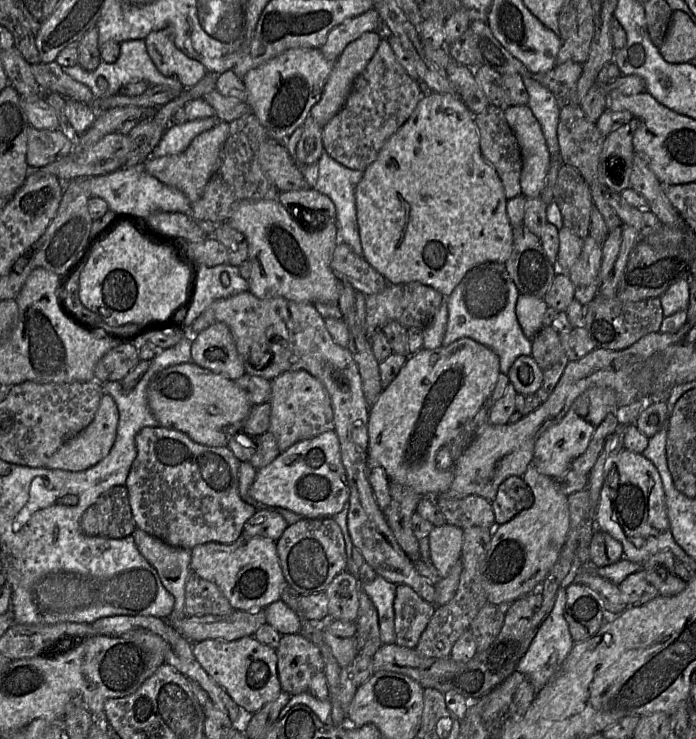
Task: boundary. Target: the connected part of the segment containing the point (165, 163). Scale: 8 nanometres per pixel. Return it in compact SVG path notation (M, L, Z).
M219 121L213 128L196 136L183 152L161 157L151 156L145 161L145 169L148 174L163 184L181 191L189 202L194 204L202 195L208 181L219 166L228 133L229 123Z

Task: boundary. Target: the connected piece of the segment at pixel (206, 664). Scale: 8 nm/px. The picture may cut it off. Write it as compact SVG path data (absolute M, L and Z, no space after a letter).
M254 635L226 641L207 639L193 643L193 655L246 715L259 711L278 697L281 690L277 673L277 656L273 648L259 642Z

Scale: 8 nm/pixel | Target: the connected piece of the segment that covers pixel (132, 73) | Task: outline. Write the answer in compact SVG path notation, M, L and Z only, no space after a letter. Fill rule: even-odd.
M143 39L121 42L118 59L114 63L101 61L95 74L95 86L106 90L98 96L91 89L95 98L116 95L123 85L139 81L144 81L150 86L166 85L179 94L184 91L177 79L164 76L158 71Z

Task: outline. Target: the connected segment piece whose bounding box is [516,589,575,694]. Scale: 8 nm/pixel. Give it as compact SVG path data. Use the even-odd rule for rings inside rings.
M560 589L557 593L553 609L538 628L526 653L518 662L516 668L516 671L523 673L527 677L527 680L534 686L536 694L558 672L575 644L564 617L566 597L566 590Z

